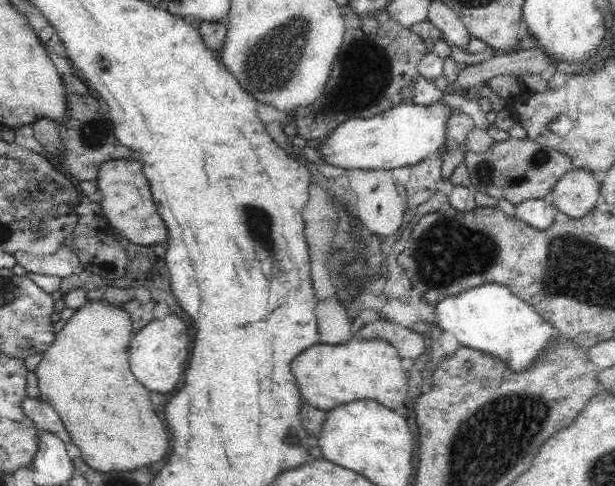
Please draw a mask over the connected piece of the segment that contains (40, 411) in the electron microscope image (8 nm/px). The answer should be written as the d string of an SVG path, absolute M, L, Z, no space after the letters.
M26 400L23 405L23 411L27 413L27 417L31 417L31 422L38 430L51 432L64 444L71 444L71 438L65 424L59 414L50 406L49 403L40 403L39 400Z

